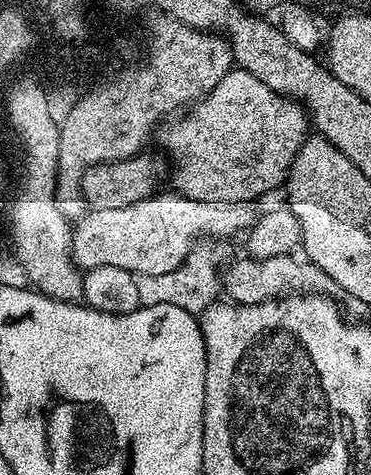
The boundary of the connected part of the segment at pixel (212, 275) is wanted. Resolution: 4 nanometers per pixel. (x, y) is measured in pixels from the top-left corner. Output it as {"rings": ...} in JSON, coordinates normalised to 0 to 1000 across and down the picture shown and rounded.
{"rings":[[[544,501],[526,509],[488,562],[456,571],[453,577],[426,583],[364,577],[361,596],[369,602],[377,644],[402,646],[445,636],[528,663],[544,661],[588,632],[585,621],[598,615],[596,562],[590,566],[582,545],[623,535],[625,516],[631,514],[612,503]]]}

